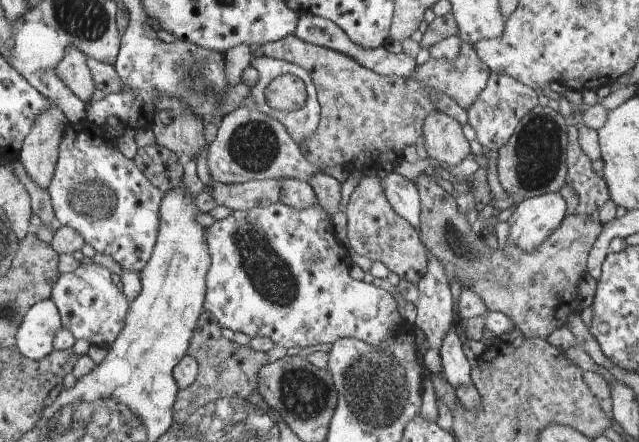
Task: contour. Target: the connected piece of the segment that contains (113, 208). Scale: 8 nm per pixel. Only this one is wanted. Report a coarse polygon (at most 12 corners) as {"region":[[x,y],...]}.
{"region":[[66,125],[58,225],[138,275],[163,193],[116,139]]}

